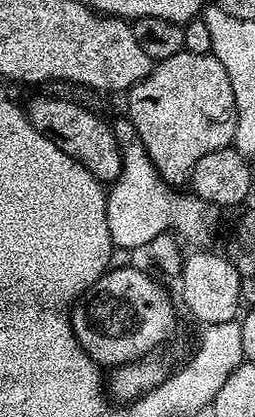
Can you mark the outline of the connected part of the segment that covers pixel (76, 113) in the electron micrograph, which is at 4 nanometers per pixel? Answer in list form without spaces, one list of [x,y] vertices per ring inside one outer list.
[[[41,95],[27,105],[30,123],[42,135],[49,137],[59,149],[89,169],[99,182],[112,183],[120,175],[121,159],[119,142],[112,124],[101,119],[91,110],[69,99]]]

